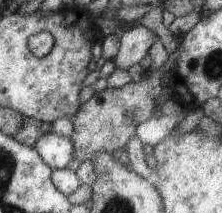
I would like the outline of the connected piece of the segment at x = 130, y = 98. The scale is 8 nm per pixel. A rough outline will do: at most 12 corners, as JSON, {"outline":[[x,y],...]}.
{"outline":[[178,51],[151,75],[106,88],[71,121],[75,158],[126,149],[157,115]]}

